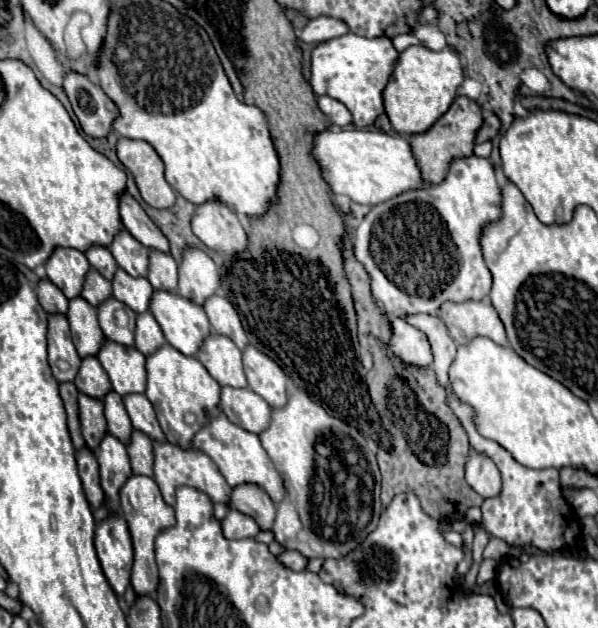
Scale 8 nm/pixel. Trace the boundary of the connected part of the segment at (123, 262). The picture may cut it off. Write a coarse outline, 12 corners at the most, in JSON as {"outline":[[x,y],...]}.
{"outline":[[126,228],[110,252],[134,278],[148,276],[148,250]]}

